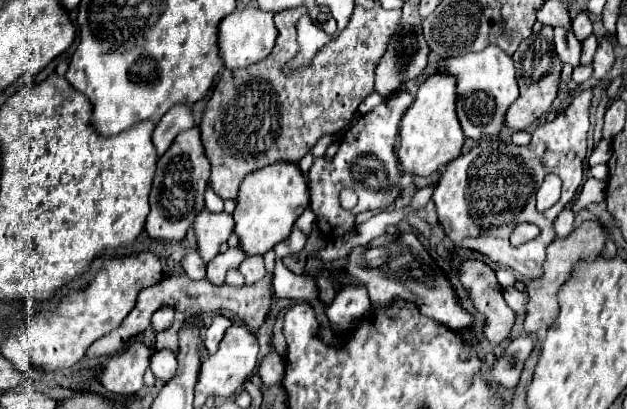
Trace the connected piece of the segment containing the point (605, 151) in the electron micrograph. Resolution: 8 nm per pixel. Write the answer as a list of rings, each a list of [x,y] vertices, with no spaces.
[[[602,138],[597,147],[595,147],[595,151],[593,151],[588,158],[589,166],[595,166],[597,164],[606,164],[611,157],[611,141]]]

